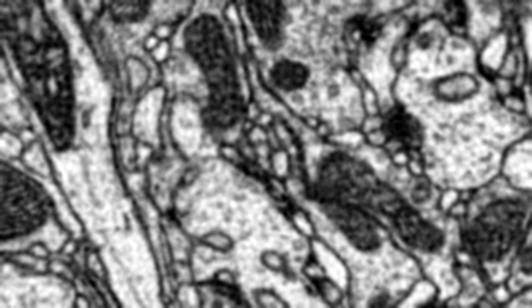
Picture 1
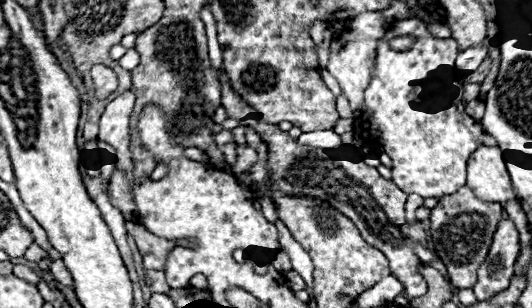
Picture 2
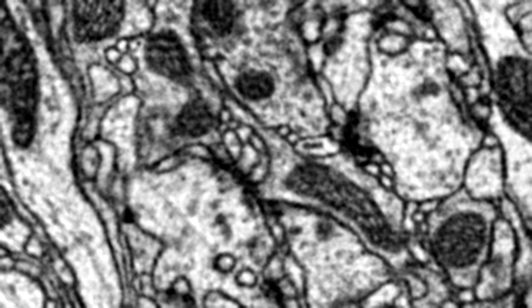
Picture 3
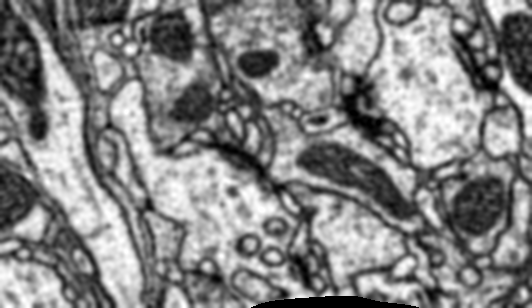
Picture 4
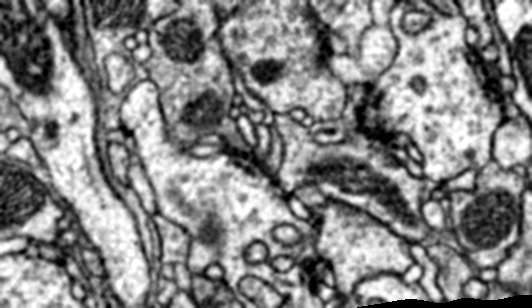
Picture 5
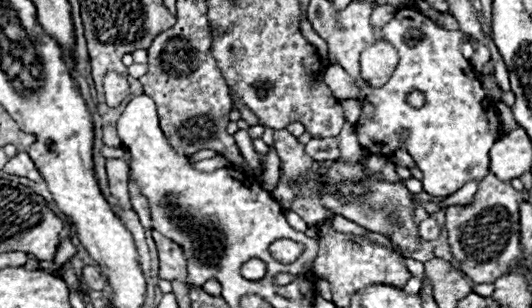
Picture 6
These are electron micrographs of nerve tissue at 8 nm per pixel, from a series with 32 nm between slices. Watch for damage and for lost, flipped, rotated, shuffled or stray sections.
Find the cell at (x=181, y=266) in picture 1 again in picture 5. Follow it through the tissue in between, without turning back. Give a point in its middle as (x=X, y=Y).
(x=183, y=276)

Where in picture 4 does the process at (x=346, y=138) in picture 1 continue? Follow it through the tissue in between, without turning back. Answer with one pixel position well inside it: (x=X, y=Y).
(x=322, y=121)

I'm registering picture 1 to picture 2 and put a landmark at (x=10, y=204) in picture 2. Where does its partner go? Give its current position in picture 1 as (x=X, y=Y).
(x=50, y=198)

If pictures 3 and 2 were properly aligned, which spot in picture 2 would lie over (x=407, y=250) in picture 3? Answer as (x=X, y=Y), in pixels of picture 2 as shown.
(x=407, y=246)

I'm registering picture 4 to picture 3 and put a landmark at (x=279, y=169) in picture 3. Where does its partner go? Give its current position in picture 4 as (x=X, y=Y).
(x=287, y=148)

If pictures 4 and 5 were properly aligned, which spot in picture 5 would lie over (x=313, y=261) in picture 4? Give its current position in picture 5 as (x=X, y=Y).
(x=321, y=269)

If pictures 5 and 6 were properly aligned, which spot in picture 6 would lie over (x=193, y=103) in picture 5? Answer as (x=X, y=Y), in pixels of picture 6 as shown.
(x=192, y=118)

